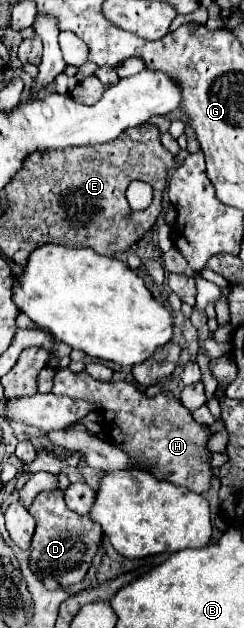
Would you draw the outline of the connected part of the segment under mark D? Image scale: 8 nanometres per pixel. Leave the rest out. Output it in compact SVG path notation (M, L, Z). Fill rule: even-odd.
M61 489L37 493L27 511L37 521L37 529L31 543L31 567L35 575L39 579L53 577L63 587L79 583L85 577L101 545L101 527L89 515L79 515L67 509Z

